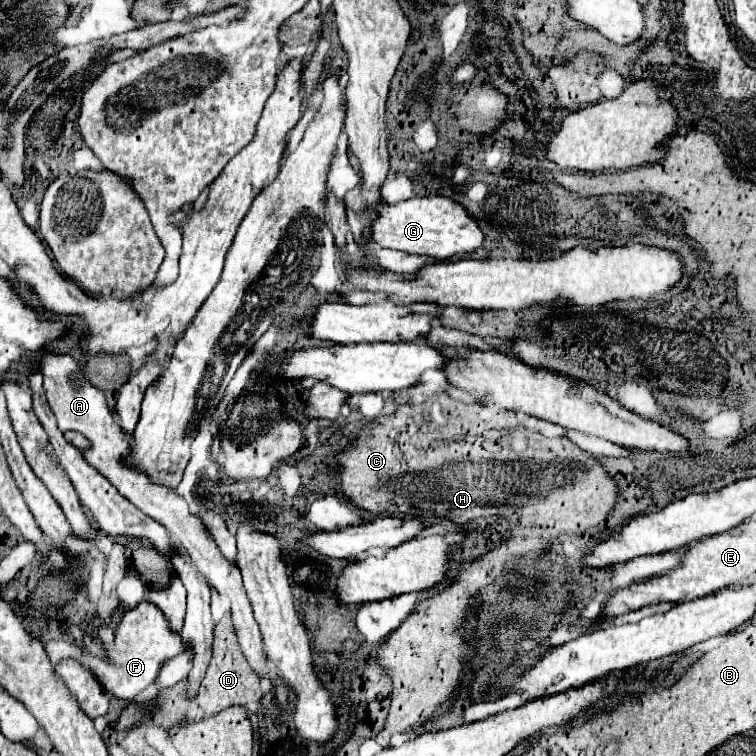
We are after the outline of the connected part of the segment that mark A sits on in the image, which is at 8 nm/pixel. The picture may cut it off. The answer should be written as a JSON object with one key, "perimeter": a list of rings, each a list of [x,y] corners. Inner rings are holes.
{"perimeter":[[[44,354],[42,356],[42,374],[44,374],[44,390],[46,390],[46,398],[48,404],[54,412],[54,416],[58,418],[58,426],[62,432],[66,430],[74,430],[80,432],[88,438],[90,446],[88,450],[84,450],[84,458],[90,466],[94,466],[124,498],[128,498],[136,508],[140,508],[144,514],[148,514],[150,518],[158,520],[166,530],[168,536],[172,536],[172,542],[178,546],[182,546],[188,554],[188,560],[206,576],[206,580],[224,596],[230,598],[232,604],[232,620],[234,620],[234,628],[238,634],[238,642],[240,648],[246,656],[246,660],[250,662],[250,666],[260,672],[264,678],[270,678],[274,682],[274,690],[276,690],[276,702],[280,706],[286,706],[288,702],[288,688],[284,684],[284,680],[280,680],[276,674],[268,674],[266,672],[266,654],[264,654],[264,646],[262,646],[262,636],[260,630],[256,626],[254,614],[252,614],[252,606],[248,602],[246,590],[242,586],[242,576],[240,570],[234,562],[228,562],[222,554],[220,548],[216,546],[216,542],[212,542],[212,536],[204,530],[204,522],[200,522],[200,518],[196,518],[196,514],[190,512],[188,504],[174,492],[168,490],[166,486],[156,486],[154,482],[148,482],[148,478],[144,474],[138,474],[126,460],[130,458],[130,450],[132,450],[132,442],[126,434],[120,432],[120,426],[114,422],[106,398],[104,394],[94,388],[82,374],[80,366],[76,360],[72,360],[70,356],[54,356],[54,354]],[[70,376],[76,376],[80,380],[80,386],[72,386],[70,384]]]}

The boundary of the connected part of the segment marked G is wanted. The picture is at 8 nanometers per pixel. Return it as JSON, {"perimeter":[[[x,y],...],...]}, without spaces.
{"perimeter":[[[424,196],[410,198],[398,204],[376,204],[374,212],[378,214],[372,222],[370,242],[380,248],[400,250],[408,254],[432,256],[438,260],[446,260],[458,254],[474,252],[482,246],[484,236],[476,222],[466,214],[462,206],[444,196]]]}

